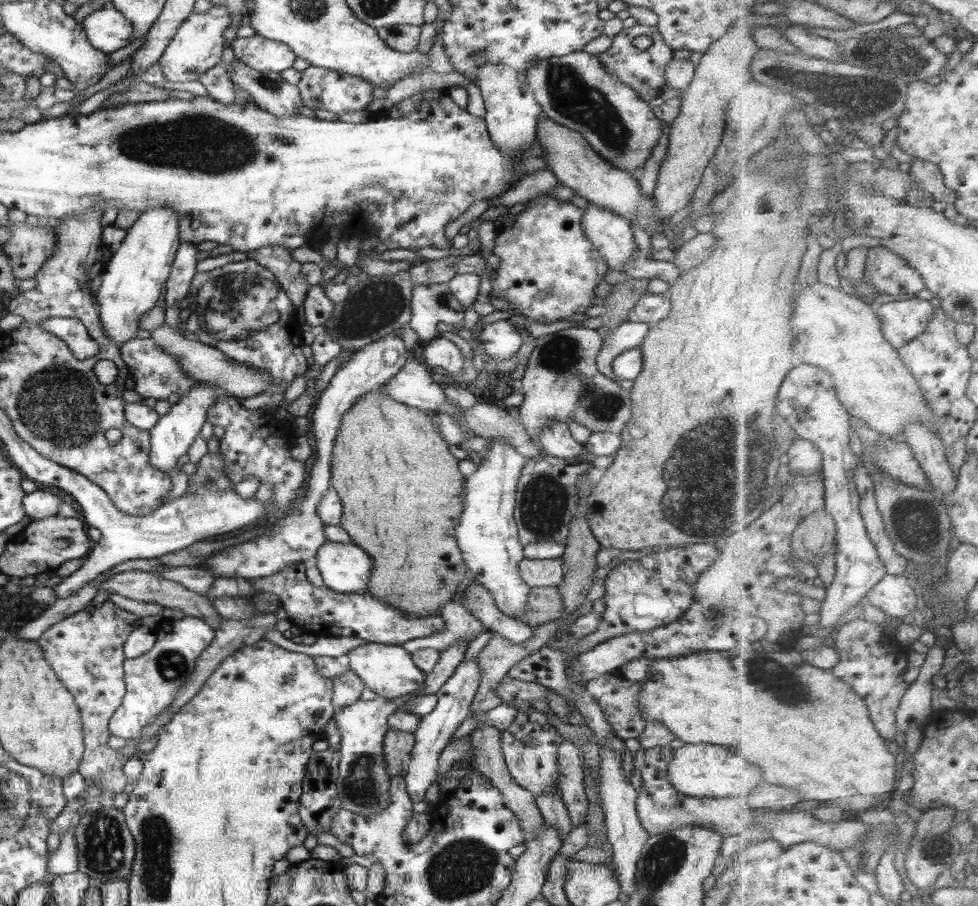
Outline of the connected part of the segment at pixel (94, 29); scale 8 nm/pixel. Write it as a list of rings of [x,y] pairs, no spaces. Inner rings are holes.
[[[111,2],[87,14],[81,25],[88,42],[94,48],[111,55],[128,46],[134,39],[134,26]]]

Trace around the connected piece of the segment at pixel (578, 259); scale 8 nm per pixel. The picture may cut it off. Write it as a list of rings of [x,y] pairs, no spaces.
[[[540,195],[527,202],[508,226],[499,229],[492,253],[500,258],[490,294],[510,302],[528,320],[552,324],[582,314],[596,302],[596,286],[608,272],[606,259],[582,229],[585,210],[570,201]]]

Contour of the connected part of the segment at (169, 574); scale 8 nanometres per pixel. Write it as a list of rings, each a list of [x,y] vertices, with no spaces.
[[[162,566],[160,577],[182,584],[186,589],[192,590],[197,594],[207,594],[212,587],[212,583],[217,579],[209,570],[202,569],[200,566],[188,567],[166,567]]]

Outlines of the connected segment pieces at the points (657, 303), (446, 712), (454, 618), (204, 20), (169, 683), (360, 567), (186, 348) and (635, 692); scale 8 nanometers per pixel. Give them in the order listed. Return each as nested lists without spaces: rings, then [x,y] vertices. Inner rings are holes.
[[[646,292],[628,311],[628,321],[651,325],[666,318],[670,310],[671,302],[667,294],[657,295]]]
[[[478,658],[465,659],[456,667],[456,671],[446,680],[441,690],[438,690],[438,693],[435,694],[437,705],[434,710],[422,716],[418,728],[413,733],[415,744],[409,756],[408,772],[406,772],[406,776],[403,776],[404,781],[406,781],[406,793],[408,793],[413,803],[422,801],[426,790],[432,786],[434,780],[437,780],[440,753],[451,742],[451,738],[454,736],[458,726],[470,715],[470,706],[476,697],[480,684]]]
[[[456,594],[446,605],[441,606],[439,614],[445,621],[445,630],[439,634],[426,636],[422,638],[414,638],[408,642],[402,643],[402,648],[406,652],[413,653],[418,649],[433,648],[442,651],[448,645],[456,643],[456,641],[472,641],[476,635],[484,632],[481,621],[467,610],[464,605],[463,594]]]
[[[213,5],[206,13],[192,11],[186,17],[186,21],[182,22],[182,26],[176,31],[172,42],[161,56],[160,68],[168,81],[181,83],[196,81],[198,75],[222,62],[220,58],[225,47],[224,40],[227,39],[227,31],[232,20],[230,12],[226,6]]]
[[[185,616],[182,619],[171,618],[160,622],[154,634],[157,637],[154,646],[137,659],[126,659],[123,664],[125,672],[125,686],[127,689],[123,702],[114,711],[108,725],[108,730],[112,736],[138,741],[140,753],[150,753],[156,745],[158,734],[156,732],[152,738],[142,740],[140,729],[154,721],[158,715],[162,715],[170,705],[174,705],[173,699],[178,688],[183,686],[187,676],[194,671],[196,659],[202,655],[202,651],[212,644],[214,639],[214,629],[204,620]]]
[[[326,541],[318,551],[316,565],[324,586],[338,593],[361,594],[367,590],[372,564],[370,556],[352,543]]]
[[[166,322],[151,331],[152,337],[149,340],[153,340],[158,347],[161,347],[162,351],[176,358],[178,366],[182,368],[182,372],[186,376],[190,376],[190,378],[194,378],[196,381],[204,381],[218,386],[222,388],[222,391],[226,391],[226,393],[238,399],[262,394],[264,389],[270,385],[270,381],[272,381],[272,378],[268,374],[250,370],[248,366],[244,366],[240,362],[229,360],[220,350],[204,345],[195,338],[189,337],[189,335],[182,335],[178,329],[174,329],[174,327],[168,325]]]
[[[612,672],[586,681],[584,688],[602,707],[616,736],[638,738],[644,732],[647,722],[638,709],[642,681],[631,681],[620,673]]]

